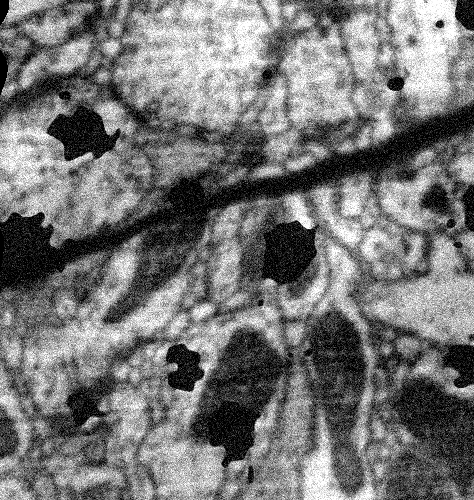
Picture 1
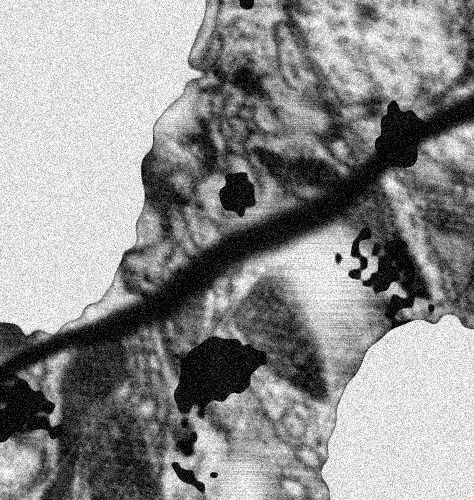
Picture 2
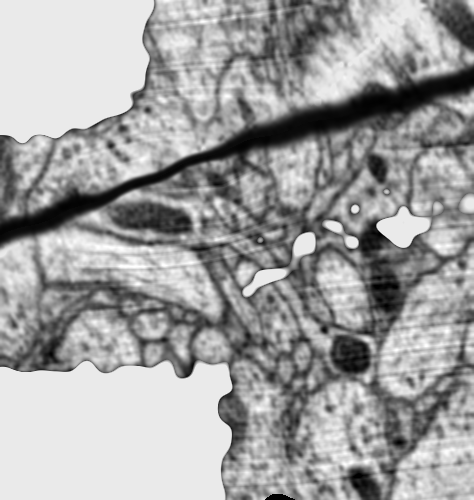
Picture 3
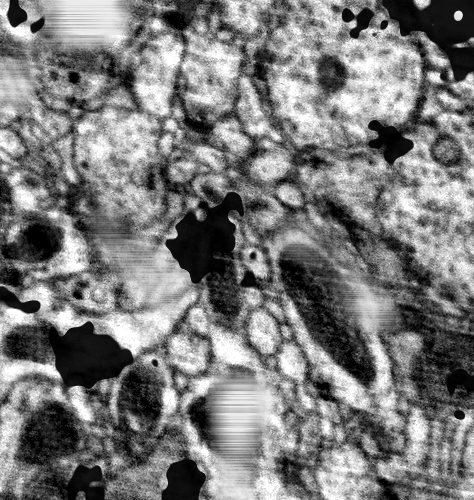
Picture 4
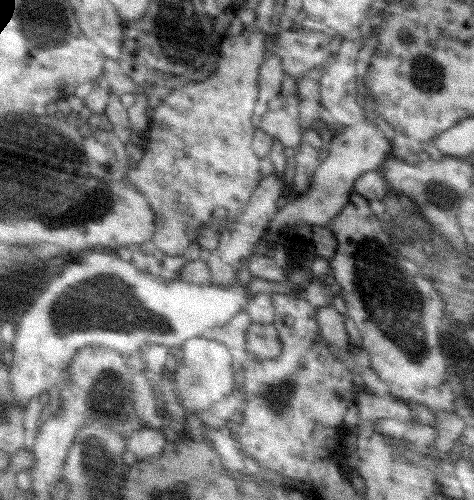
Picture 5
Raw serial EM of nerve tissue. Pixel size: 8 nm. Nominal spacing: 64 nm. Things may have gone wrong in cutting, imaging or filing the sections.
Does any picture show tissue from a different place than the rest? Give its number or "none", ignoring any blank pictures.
3

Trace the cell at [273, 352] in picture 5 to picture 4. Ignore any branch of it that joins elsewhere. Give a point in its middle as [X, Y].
[190, 354]

